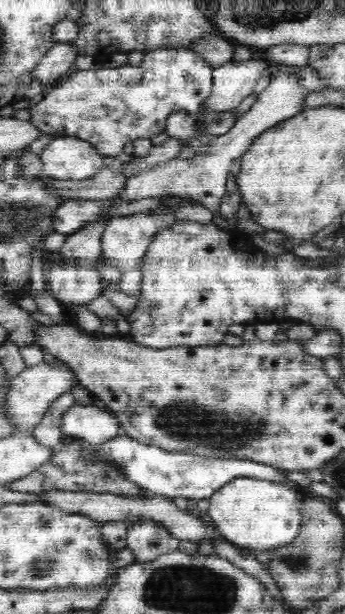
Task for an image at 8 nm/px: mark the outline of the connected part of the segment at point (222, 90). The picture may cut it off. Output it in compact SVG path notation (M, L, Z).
M252 57L247 61L230 61L218 65L212 72L212 94L207 100L211 111L233 109L252 93L253 87L265 68L271 65L264 57Z

